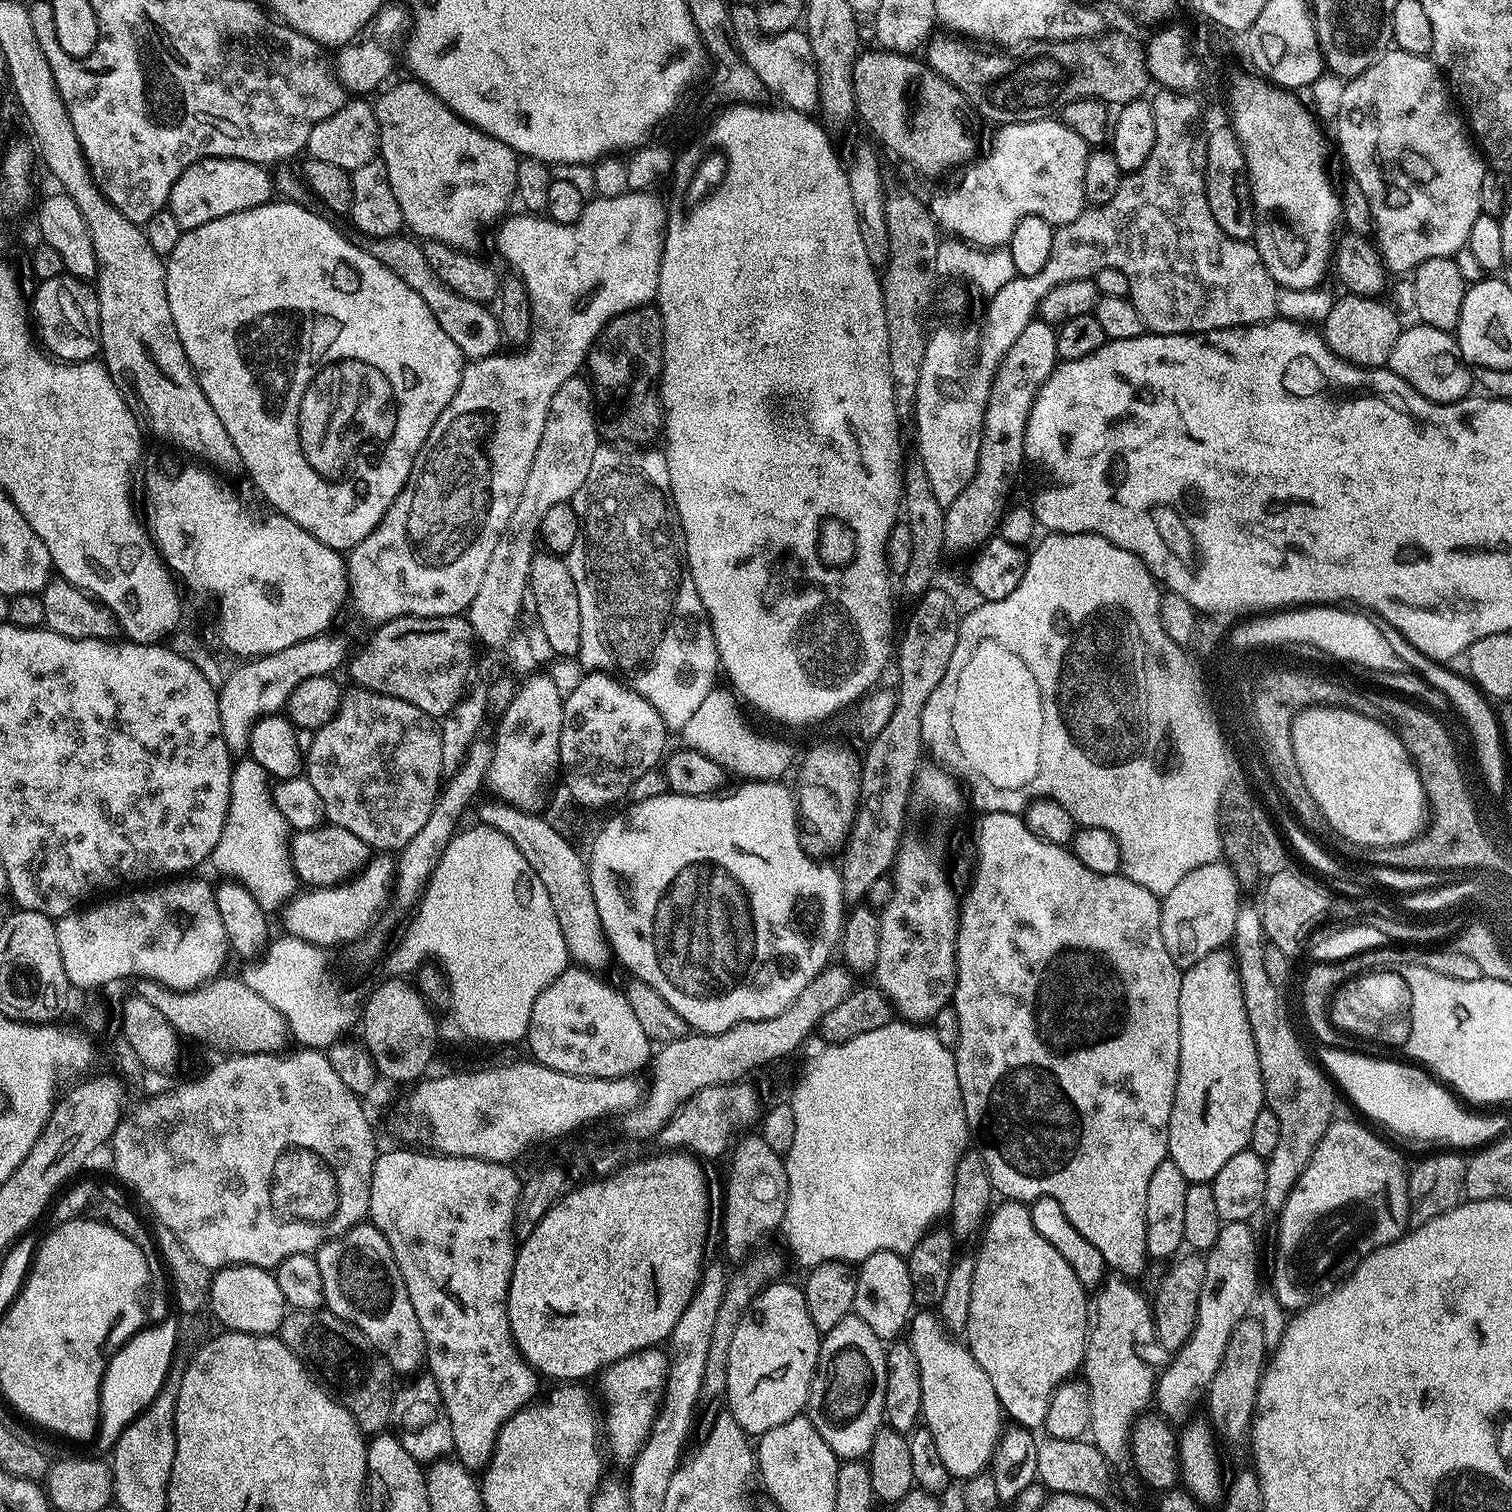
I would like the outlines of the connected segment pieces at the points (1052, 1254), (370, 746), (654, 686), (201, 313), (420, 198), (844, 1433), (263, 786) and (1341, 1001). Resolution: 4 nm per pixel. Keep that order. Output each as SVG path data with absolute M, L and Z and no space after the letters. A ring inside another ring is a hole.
M1005 1199L991 1209L979 1237L980 1253L974 1256L974 1286L970 1290L970 1318L966 1325L966 1347L978 1366L994 1382L1003 1415L1013 1425L1029 1430L1043 1429L1046 1410L1056 1387L1081 1371L1088 1341L1089 1293L1070 1270L1070 1262L1034 1230L1030 1207L1019 1200Z
M352 686L341 695L340 705L334 714L334 718L330 718L330 722L326 722L326 726L315 729L312 745L306 748L306 777L311 786L318 790L318 795L322 798L322 806L324 807L324 815L328 824L336 824L342 830L350 830L350 834L354 834L354 838L362 838L362 842L366 842L369 848L380 854L396 854L401 848L404 848L416 833L425 826L426 820L430 818L431 811L434 810L438 795L442 789L442 738L440 737L440 724L433 717L428 716L422 710L418 710L418 706L410 706L410 702L402 702L402 698L390 698L381 692L372 692L368 688Z
M601 446L594 454L594 462L590 462L590 474L586 474L586 482L582 482L582 490L572 497L570 503L580 519L580 533L574 546L566 554L568 569L574 578L574 586L578 590L578 606L582 614L582 630L580 631L580 650L578 660L585 664L588 670L615 674L617 677L632 676L631 687L639 692L652 704L654 710L661 715L662 722L668 730L681 730L693 717L705 701L706 696L714 689L717 683L718 665L720 655L716 653L716 643L712 633L712 623L708 621L706 610L702 606L702 598L698 598L698 590L694 586L692 572L688 568L688 555L684 531L680 525L680 516L672 501L670 490L670 470L663 451L648 452L652 450L629 450L624 446Z
M269 202L234 214L226 214L226 218L214 218L210 222L206 222L206 226L181 231L178 246L174 246L174 250L166 257L164 269L166 298L170 302L170 314L174 314L174 326L178 330L178 338L182 338L182 350L186 350L186 358L190 362L198 386L202 386L202 394L206 394L206 402L210 402L210 406L214 406L214 414L218 414L222 426L226 426L226 434L230 434L230 438L234 442L234 450L238 450L240 455L240 464L252 475L257 490L276 507L273 509L279 515L293 520L299 528L305 528L311 536L318 538L318 542L337 550L351 550L354 546L358 546L358 542L362 542L362 538L366 538L376 529L378 522L382 522L386 510L390 510L390 506L403 490L404 483L408 481L408 476L412 473L412 463L416 461L416 455L422 450L430 430L434 430L434 422L438 422L442 410L446 410L446 406L458 390L466 358L460 353L458 346L454 346L454 342L450 342L450 334L446 334L446 330L442 330L442 326L438 326L430 306L426 306L426 302L422 302L420 295L414 290L410 290L410 286L406 286L406 282L402 282L402 278L398 278L398 274L394 274L394 270L386 270L386 266L382 266L382 262L378 262L378 258L366 254L366 250L362 250L359 243L352 241L351 244L326 217L311 212L313 210L311 207L291 202L276 203Z
M407 79L393 88L385 87L374 100L380 131L378 156L386 166L390 190L394 190L394 198L398 198L398 206L402 206L402 218L409 233L424 236L425 241L436 240L459 252L479 253L484 228L492 223L495 225L509 211L508 203L517 195L518 153L506 146L506 142L488 136L473 124L467 124L419 80Z
M850 1314L842 1318L834 1330L823 1333L806 1415L814 1430L822 1434L837 1461L864 1460L867 1457L884 1420L887 1381L885 1341L880 1340L862 1318Z
M251 758L241 760L244 761L241 764L239 761L232 770L226 822L210 864L224 875L221 877L250 890L261 908L280 910L298 892L298 877L290 851L290 827L273 800L268 772Z
M1390 971L1379 973L1379 975L1357 976L1355 980L1347 980L1331 999L1330 1015L1332 1022L1342 1033L1351 1033L1353 1036L1364 1040L1365 1038L1376 1040L1380 1036L1380 1028L1387 1026L1387 1016L1389 1016L1392 1020L1397 1019L1396 1024L1390 1025L1388 1032L1381 1034L1381 1042L1388 1044L1393 1040L1400 1046L1407 1045L1408 1021L1413 1018L1414 994L1412 993L1411 983L1406 982L1405 977L1403 980L1400 976L1402 975L1399 971ZM1388 995L1397 995L1396 1004L1400 1009L1392 1008L1388 1012L1387 1002L1380 1000L1380 996Z

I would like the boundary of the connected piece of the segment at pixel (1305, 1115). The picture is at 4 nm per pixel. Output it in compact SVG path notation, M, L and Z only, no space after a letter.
M1241 907L1234 922L1230 941L1240 985L1246 1002L1246 1016L1254 1034L1254 1046L1258 1050L1260 1073L1264 1083L1264 1103L1278 1117L1282 1125L1282 1139L1274 1154L1266 1160L1266 1198L1264 1208L1279 1214L1290 1198L1302 1170L1310 1162L1322 1134L1331 1126L1332 1111L1336 1108L1336 1092L1333 1081L1315 1063L1308 1061L1292 1024L1288 1021L1288 1008L1284 1005L1284 992L1266 974L1264 923L1259 907Z

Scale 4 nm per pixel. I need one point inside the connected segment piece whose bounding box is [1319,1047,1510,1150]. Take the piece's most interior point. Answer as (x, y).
(1406, 1100)

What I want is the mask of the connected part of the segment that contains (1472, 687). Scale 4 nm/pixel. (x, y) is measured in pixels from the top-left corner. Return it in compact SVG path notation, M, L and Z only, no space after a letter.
M1377 617L1375 619L1379 630L1386 637L1389 643L1392 645L1397 656L1400 656L1402 660L1407 664L1407 667L1413 671L1416 670L1430 685L1434 686L1445 698L1446 702L1451 706L1458 704L1460 710L1464 712L1464 716L1468 718L1472 730L1474 730L1474 736L1476 736L1476 742L1480 744L1478 750L1480 750L1480 758L1482 758L1482 766L1486 770L1486 784L1488 786L1489 793L1497 798L1503 797L1507 786L1506 785L1506 764L1504 758L1506 758L1506 752L1503 743L1502 728L1497 716L1490 706L1491 701L1484 696L1483 692L1475 685L1475 683L1468 679L1465 675L1458 675L1447 668L1447 665L1440 663L1439 661L1432 660L1428 656L1422 654L1416 647L1412 646L1410 642L1406 641L1406 638L1400 631L1395 630L1394 626L1390 626L1384 619Z

